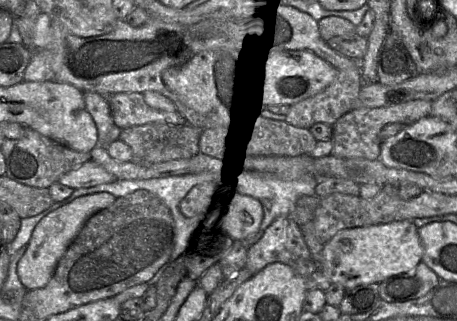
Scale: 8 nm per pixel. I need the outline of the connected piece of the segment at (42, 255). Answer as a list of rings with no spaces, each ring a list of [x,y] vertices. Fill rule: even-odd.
[[[107,192],[88,194],[48,213],[38,222],[26,245],[26,251],[17,265],[19,279],[27,290],[39,289],[48,284],[57,263],[75,240],[87,220],[95,213],[109,207],[115,200],[116,197]]]

